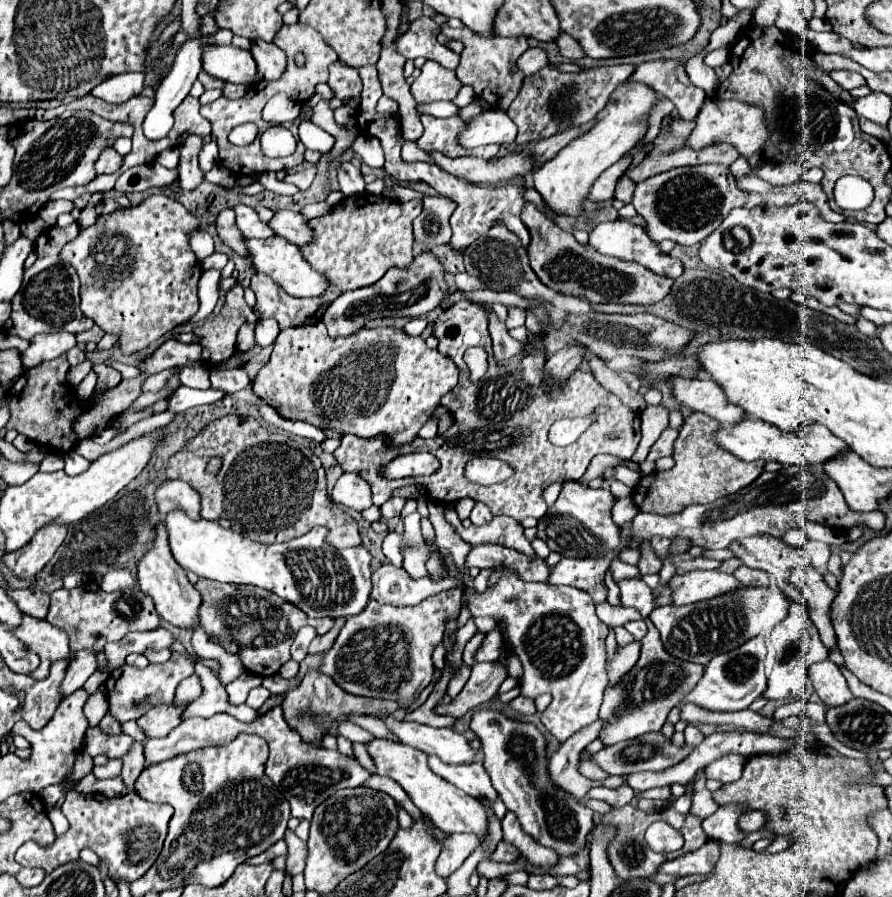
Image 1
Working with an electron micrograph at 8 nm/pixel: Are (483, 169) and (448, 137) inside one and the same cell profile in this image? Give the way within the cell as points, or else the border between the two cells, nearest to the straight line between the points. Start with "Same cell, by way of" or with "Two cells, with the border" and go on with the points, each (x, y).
Two cells, with the border (428, 152), (438, 151), (442, 154), (445, 154), (446, 156), (449, 156), (450, 158), (476, 157)

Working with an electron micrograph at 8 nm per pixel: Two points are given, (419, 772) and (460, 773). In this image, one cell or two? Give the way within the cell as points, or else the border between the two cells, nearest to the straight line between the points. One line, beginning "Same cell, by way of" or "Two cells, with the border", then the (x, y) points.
Two cells, with the border (428, 755), (427, 763), (434, 774), (438, 774), (440, 778), (444, 778), (444, 780), (453, 784), (456, 788), (460, 788), (466, 794), (482, 801)

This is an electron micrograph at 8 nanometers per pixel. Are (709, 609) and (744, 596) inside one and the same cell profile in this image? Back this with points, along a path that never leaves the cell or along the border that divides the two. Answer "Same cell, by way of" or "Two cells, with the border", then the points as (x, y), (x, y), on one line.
Same cell, by way of (727, 607)

